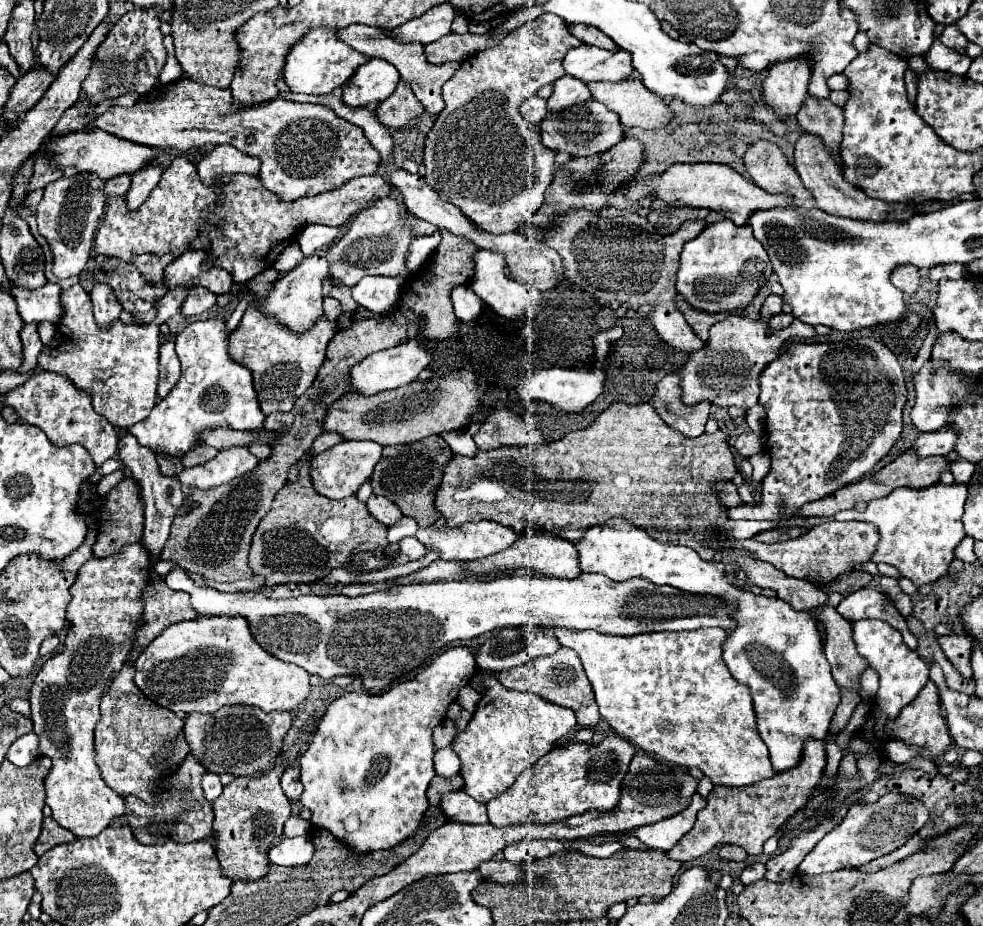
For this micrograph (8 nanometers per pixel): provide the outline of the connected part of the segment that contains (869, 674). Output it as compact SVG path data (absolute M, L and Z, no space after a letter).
M868 667L868 669L864 671L862 679L860 679L860 685L862 685L860 695L862 695L864 699L872 699L872 697L876 695L878 687L880 687L880 683L878 683L878 673L876 673L874 669L870 669L870 667Z

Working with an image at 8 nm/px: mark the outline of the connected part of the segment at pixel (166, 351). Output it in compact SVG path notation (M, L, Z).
M166 341L160 347L160 377L158 377L158 397L166 397L180 379L180 361L174 351L174 341Z

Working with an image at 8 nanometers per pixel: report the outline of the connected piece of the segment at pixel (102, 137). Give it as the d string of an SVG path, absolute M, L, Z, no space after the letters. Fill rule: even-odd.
M94 129L94 133L78 131L78 133L68 133L68 135L62 135L62 137L50 137L48 143L44 143L40 149L44 153L52 153L52 157L50 159L36 159L34 175L30 179L28 191L44 189L44 185L48 185L50 181L56 181L60 177L60 175L48 173L52 163L56 167L60 167L64 171L64 175L68 175L68 177L72 173L78 173L78 171L92 171L92 173L98 173L98 177L102 177L104 181L108 181L108 179L114 179L122 173L134 175L144 165L148 165L156 159L156 149L154 147L130 143L130 141L114 137L112 133L106 133L106 131L100 131L100 129Z

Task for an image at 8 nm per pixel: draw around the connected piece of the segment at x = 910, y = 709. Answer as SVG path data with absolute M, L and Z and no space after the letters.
M928 681L924 685L924 689L918 693L918 697L908 703L900 713L898 717L894 717L892 721L888 721L886 725L886 733L896 739L896 741L902 741L904 745L910 745L910 747L920 747L924 749L924 753L920 753L922 757L926 759L934 759L934 757L942 757L952 739L950 739L950 733L946 729L946 723L944 723L944 717L942 717L942 711L940 711L940 695L938 695L938 687Z

